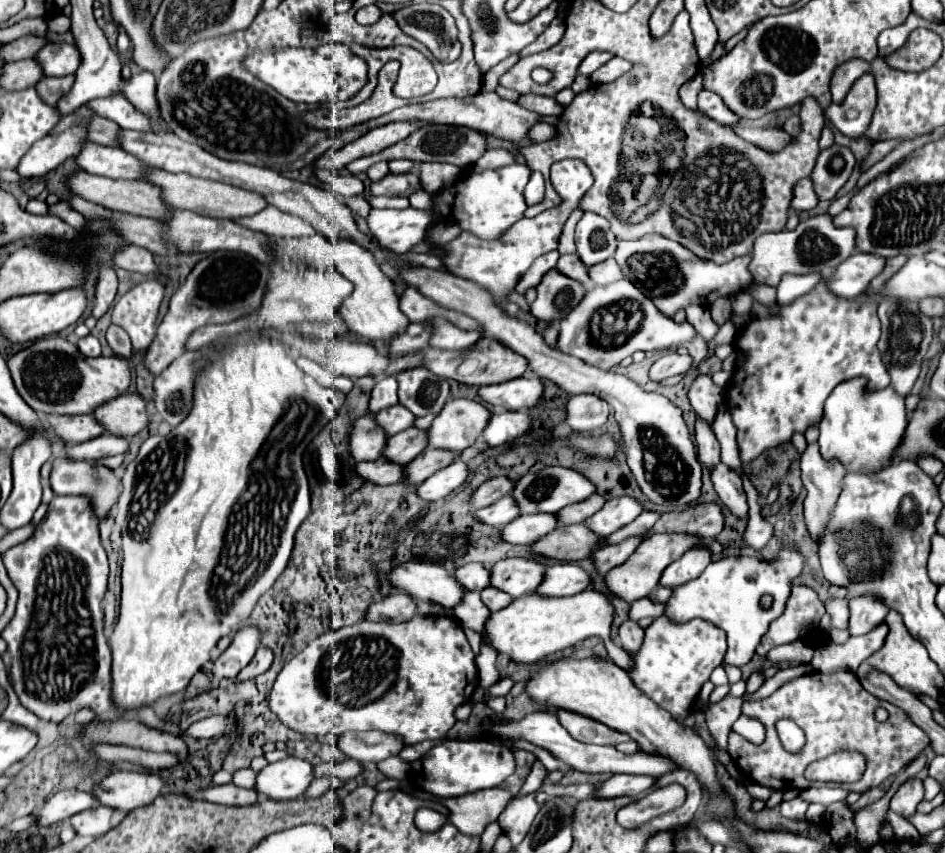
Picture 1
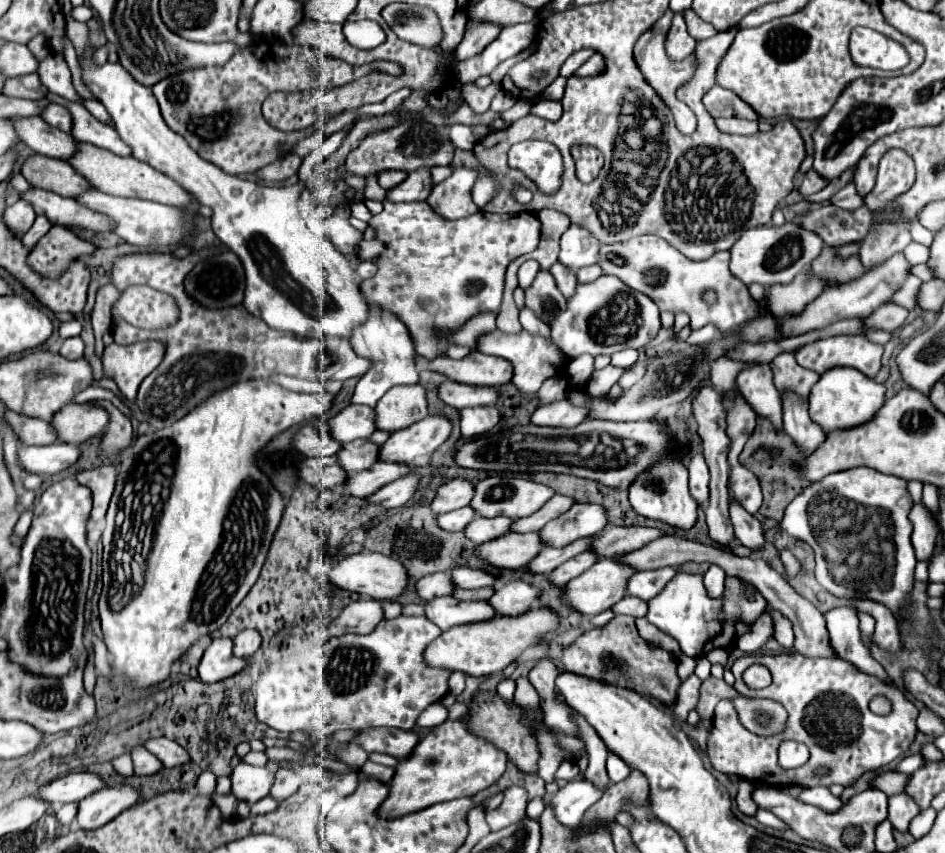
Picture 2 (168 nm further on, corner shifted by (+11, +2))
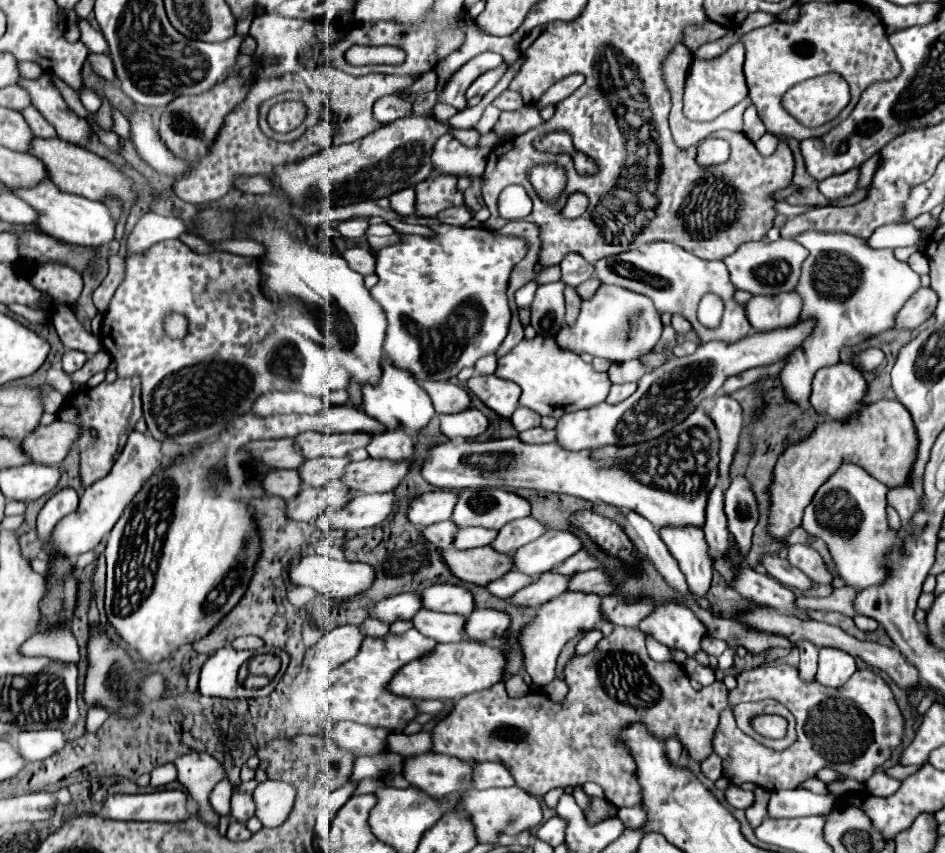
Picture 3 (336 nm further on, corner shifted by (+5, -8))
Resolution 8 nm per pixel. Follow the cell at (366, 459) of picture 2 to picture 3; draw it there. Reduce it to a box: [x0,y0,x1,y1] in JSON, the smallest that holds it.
[298,457,348,487]

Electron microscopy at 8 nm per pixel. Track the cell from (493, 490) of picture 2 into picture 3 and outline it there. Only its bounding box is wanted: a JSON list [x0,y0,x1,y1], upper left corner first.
[452,487,530,529]

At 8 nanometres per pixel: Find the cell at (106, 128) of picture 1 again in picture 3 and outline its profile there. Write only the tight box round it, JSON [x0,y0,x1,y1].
[20,107,56,139]

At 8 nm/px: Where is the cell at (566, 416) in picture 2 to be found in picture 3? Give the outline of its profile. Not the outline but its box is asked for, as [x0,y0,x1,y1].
[518,427,556,443]

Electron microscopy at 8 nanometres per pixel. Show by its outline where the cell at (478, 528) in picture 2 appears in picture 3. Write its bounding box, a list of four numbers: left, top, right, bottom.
[454,527,496,549]

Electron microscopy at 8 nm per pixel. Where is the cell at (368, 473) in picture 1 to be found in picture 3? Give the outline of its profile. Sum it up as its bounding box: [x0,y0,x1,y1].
[262,471,300,499]

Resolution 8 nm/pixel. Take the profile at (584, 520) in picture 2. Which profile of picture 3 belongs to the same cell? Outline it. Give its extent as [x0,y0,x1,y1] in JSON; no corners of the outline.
[512,531,580,577]

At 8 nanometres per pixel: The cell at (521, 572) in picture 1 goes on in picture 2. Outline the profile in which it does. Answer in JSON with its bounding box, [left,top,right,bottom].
[452,567,498,589]

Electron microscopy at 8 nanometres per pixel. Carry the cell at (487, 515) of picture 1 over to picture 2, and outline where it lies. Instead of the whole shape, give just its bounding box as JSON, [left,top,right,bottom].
[438,505,478,531]

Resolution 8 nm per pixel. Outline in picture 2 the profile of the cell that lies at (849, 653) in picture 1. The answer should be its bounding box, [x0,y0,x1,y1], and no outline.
[860,613,874,641]

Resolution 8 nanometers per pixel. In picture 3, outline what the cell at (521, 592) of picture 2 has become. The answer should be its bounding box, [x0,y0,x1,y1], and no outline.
[464,609,510,641]

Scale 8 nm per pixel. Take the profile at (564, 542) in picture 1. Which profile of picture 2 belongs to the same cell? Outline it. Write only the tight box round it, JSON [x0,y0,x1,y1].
[478,533,546,569]

